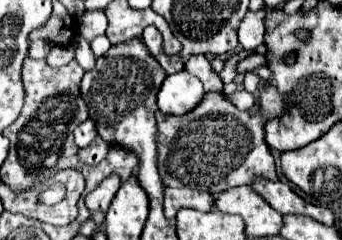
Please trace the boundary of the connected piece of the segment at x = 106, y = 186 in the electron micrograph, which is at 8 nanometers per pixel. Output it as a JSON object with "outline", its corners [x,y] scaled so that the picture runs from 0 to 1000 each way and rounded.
{"outline":[[[313,738],[278,796],[266,796],[249,821],[249,854],[266,879],[307,879],[319,863],[319,846],[330,838],[336,804],[348,796],[348,779],[354,779],[354,746],[348,738]]]}

